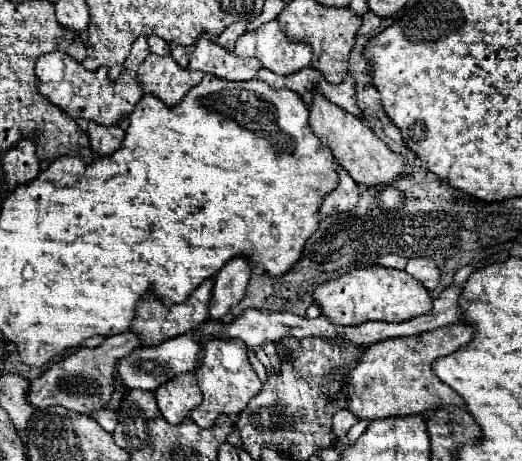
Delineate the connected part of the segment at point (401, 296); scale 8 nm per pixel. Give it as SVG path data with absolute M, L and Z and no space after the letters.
M372 265L366 269L350 271L338 279L326 281L314 293L314 303L320 305L322 317L336 325L362 325L366 321L406 321L418 315L424 315L432 309L430 293L412 279L406 271L386 269Z

